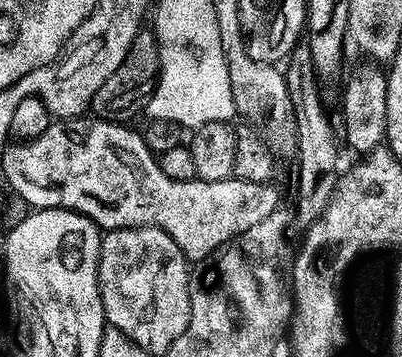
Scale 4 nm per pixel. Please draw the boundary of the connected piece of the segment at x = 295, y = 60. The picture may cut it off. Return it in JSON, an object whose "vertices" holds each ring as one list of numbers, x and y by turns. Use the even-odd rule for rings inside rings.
{"vertices":[[306,37,297,41,289,53,284,74,291,93,291,105,295,109,296,153,300,155,300,175,304,179,314,179,313,188,301,195,296,209,294,208,293,224,302,227,301,229,308,229,320,216,317,208,325,208,335,191,338,173,334,169,338,161,338,147,332,125,324,111,320,95,316,92,319,83,318,74,313,65,313,55,310,53]]}

